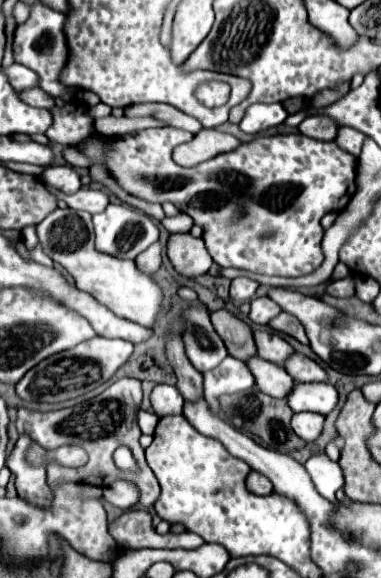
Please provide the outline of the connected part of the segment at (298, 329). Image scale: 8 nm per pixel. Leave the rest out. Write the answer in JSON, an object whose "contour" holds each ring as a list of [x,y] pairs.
{"contour":[[[282,311],[282,313],[280,313],[280,315],[276,315],[268,325],[270,325],[274,331],[288,333],[288,335],[296,337],[300,343],[308,345],[308,337],[306,337],[304,325],[302,325],[302,323],[298,323],[298,319],[296,319],[294,315],[290,315],[290,313],[284,313],[284,311]]]}

